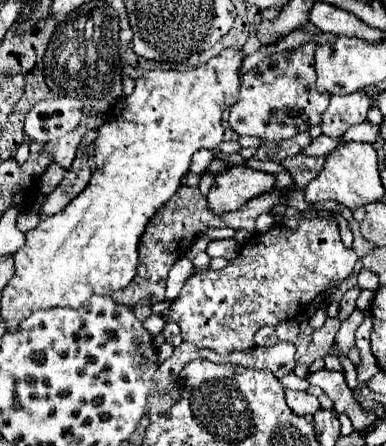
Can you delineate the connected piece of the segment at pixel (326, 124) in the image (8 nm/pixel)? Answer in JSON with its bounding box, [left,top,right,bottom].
[321,90,369,140]

